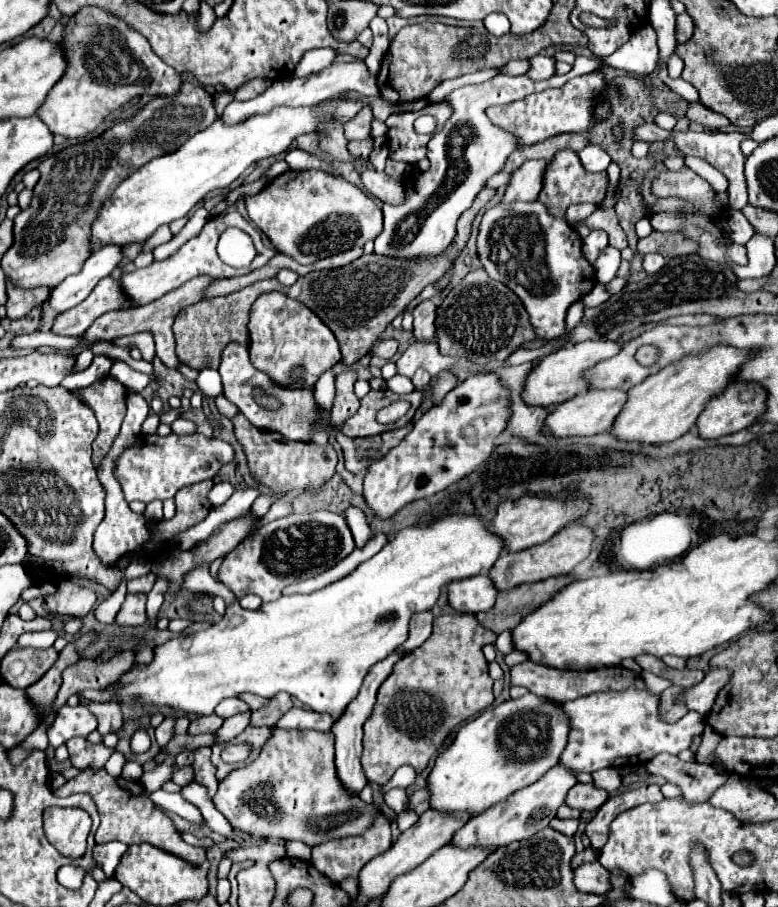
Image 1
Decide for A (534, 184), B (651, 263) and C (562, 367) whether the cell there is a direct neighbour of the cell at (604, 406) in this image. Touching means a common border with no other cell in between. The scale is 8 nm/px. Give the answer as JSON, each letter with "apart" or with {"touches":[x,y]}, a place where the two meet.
{"A":"apart","B":"apart","C":{"touches":[567,398]}}

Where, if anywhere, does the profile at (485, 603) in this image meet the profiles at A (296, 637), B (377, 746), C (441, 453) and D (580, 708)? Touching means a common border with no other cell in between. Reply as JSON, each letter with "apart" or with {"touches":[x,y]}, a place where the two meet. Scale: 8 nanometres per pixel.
{"A":{"touches":[466,577]},"B":{"touches":[468,612]},"C":"apart","D":"apart"}

